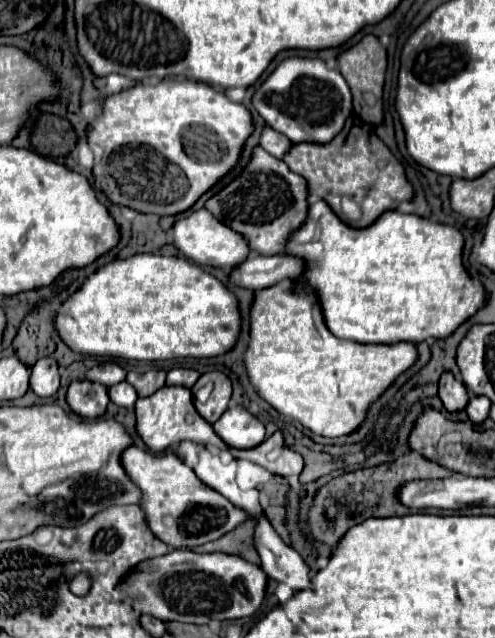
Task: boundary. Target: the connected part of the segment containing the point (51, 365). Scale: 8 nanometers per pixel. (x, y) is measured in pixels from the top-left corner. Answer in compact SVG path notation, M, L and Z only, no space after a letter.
M41 358L31 368L31 390L37 396L53 396L59 388L57 362L53 358Z

